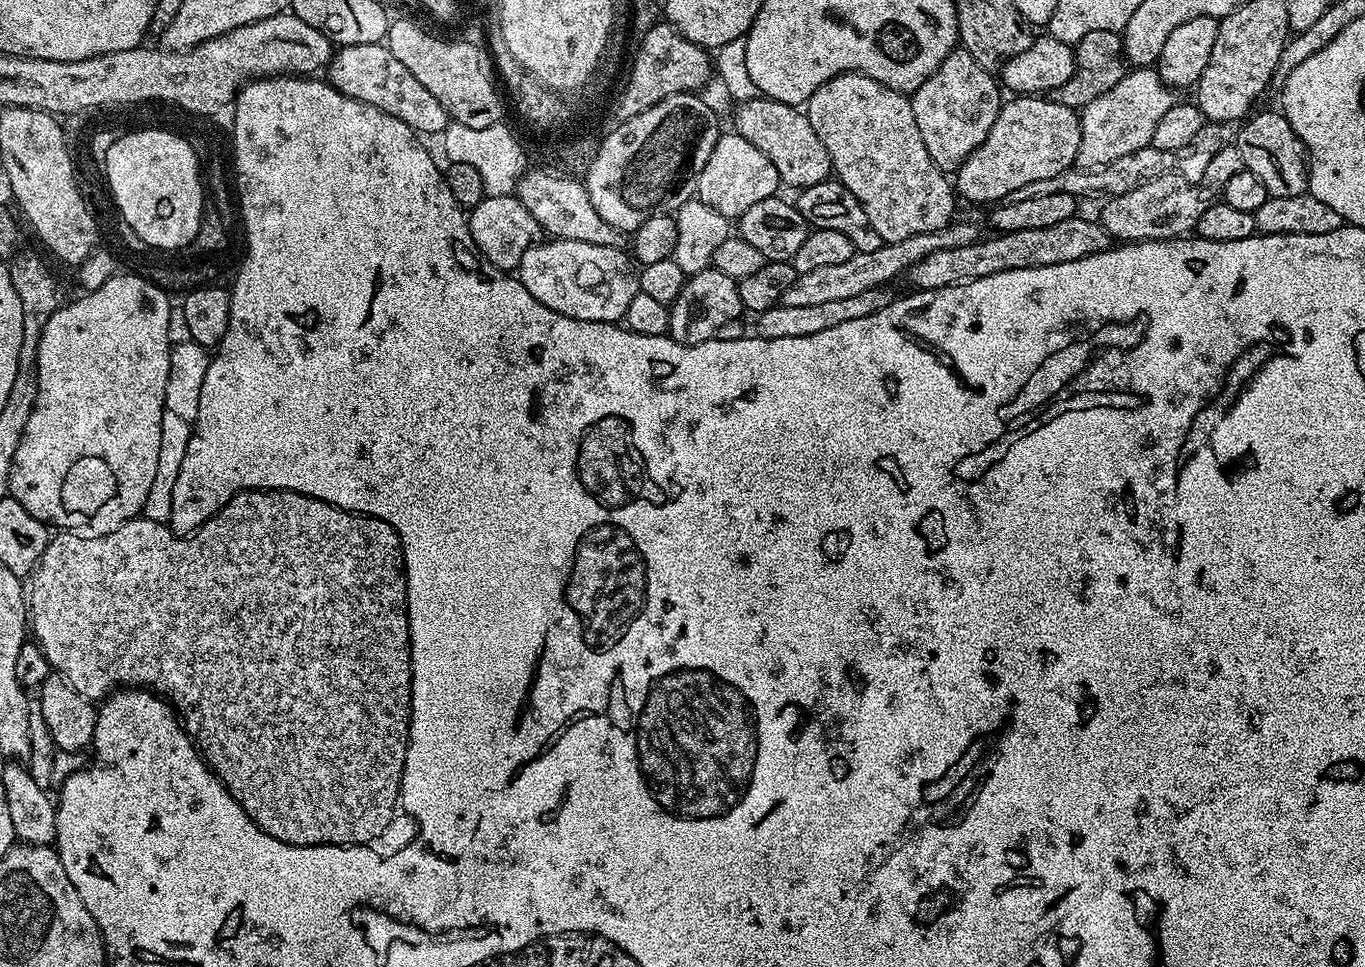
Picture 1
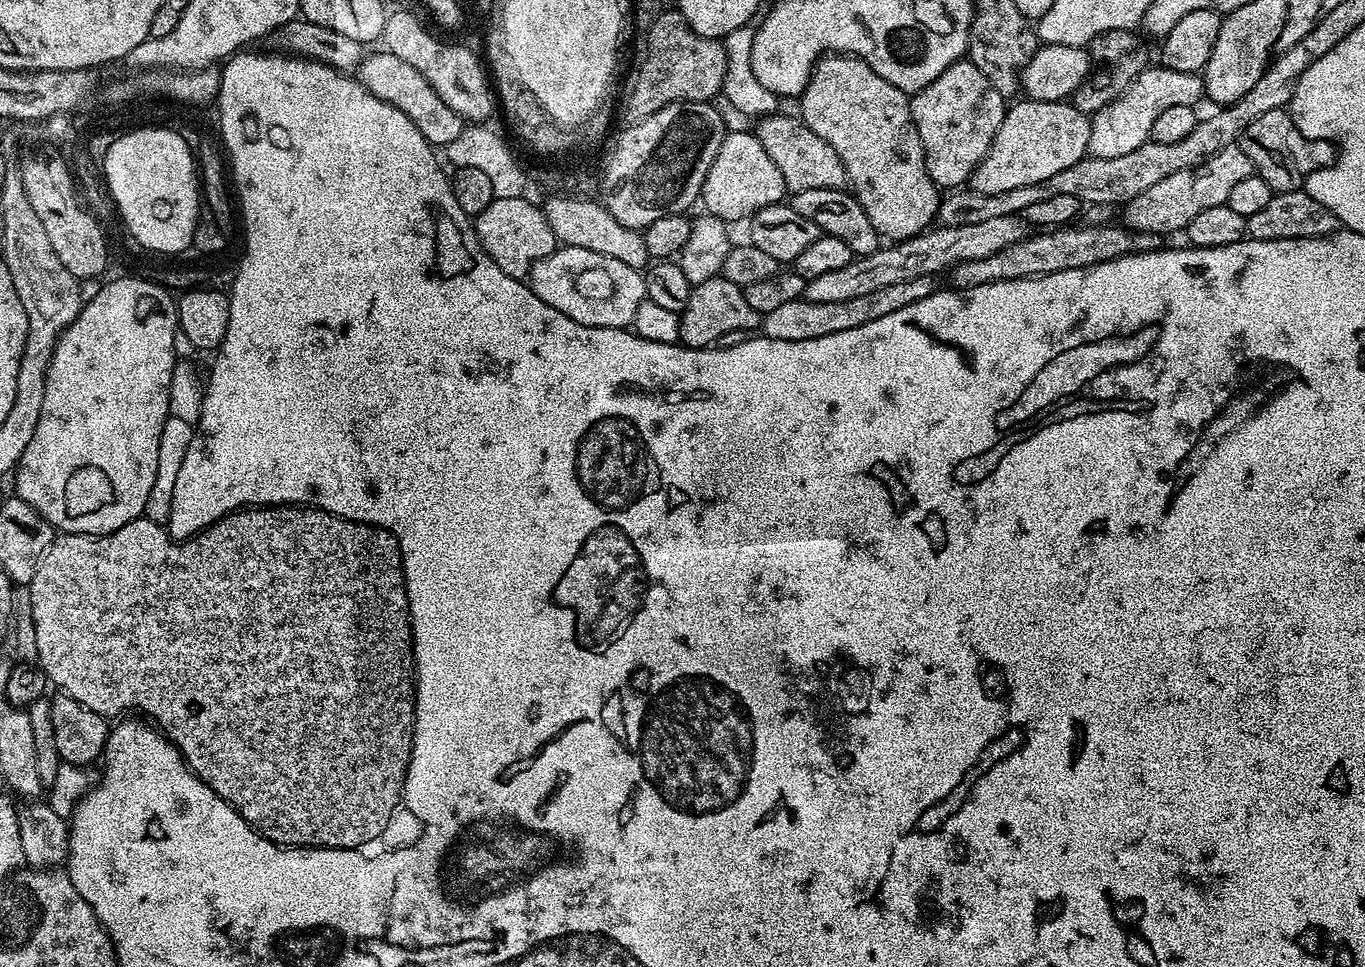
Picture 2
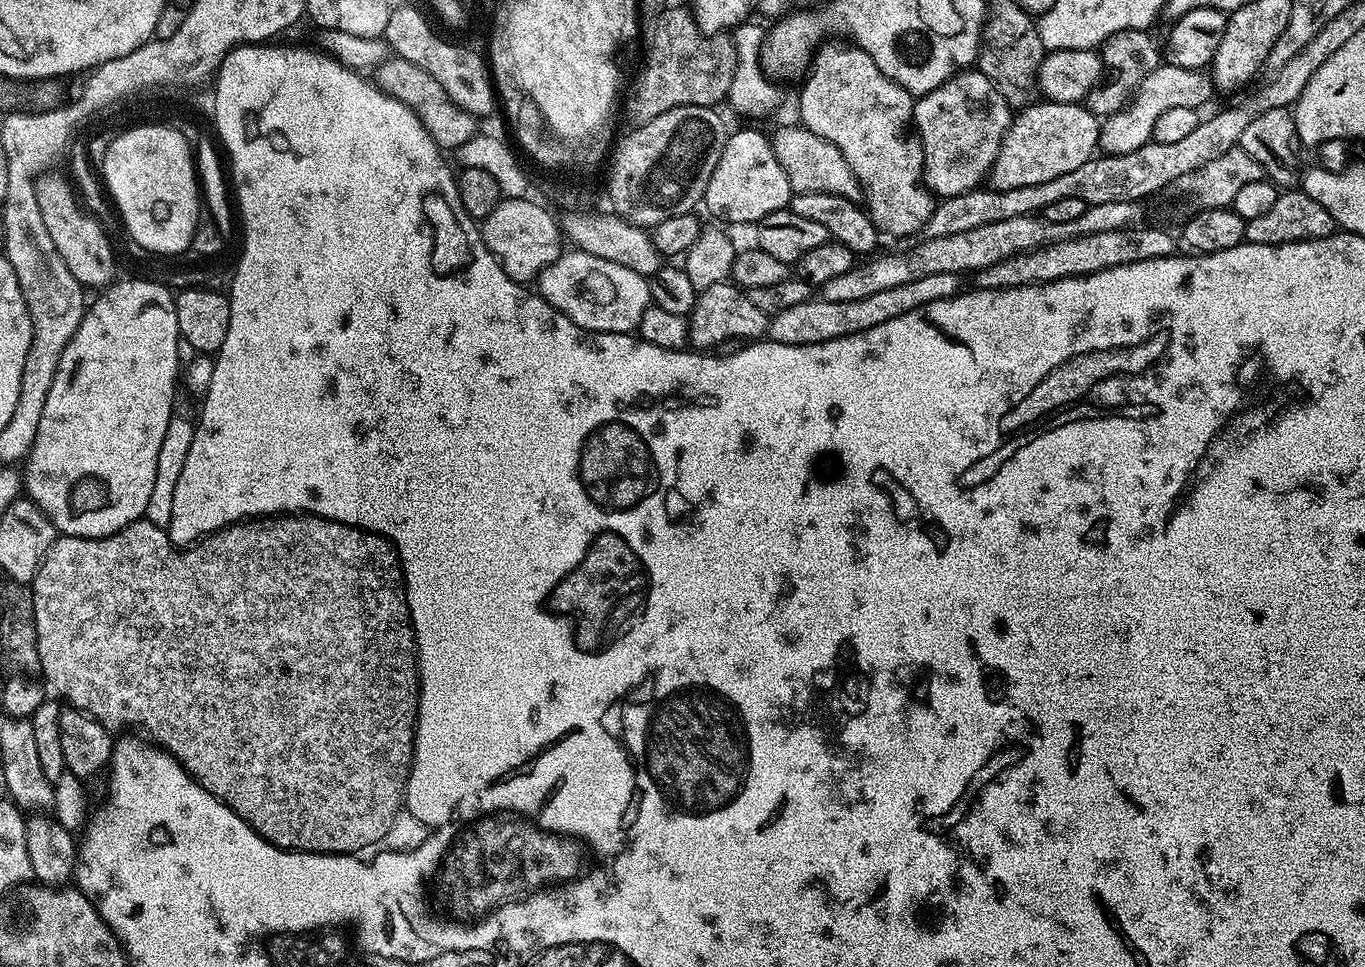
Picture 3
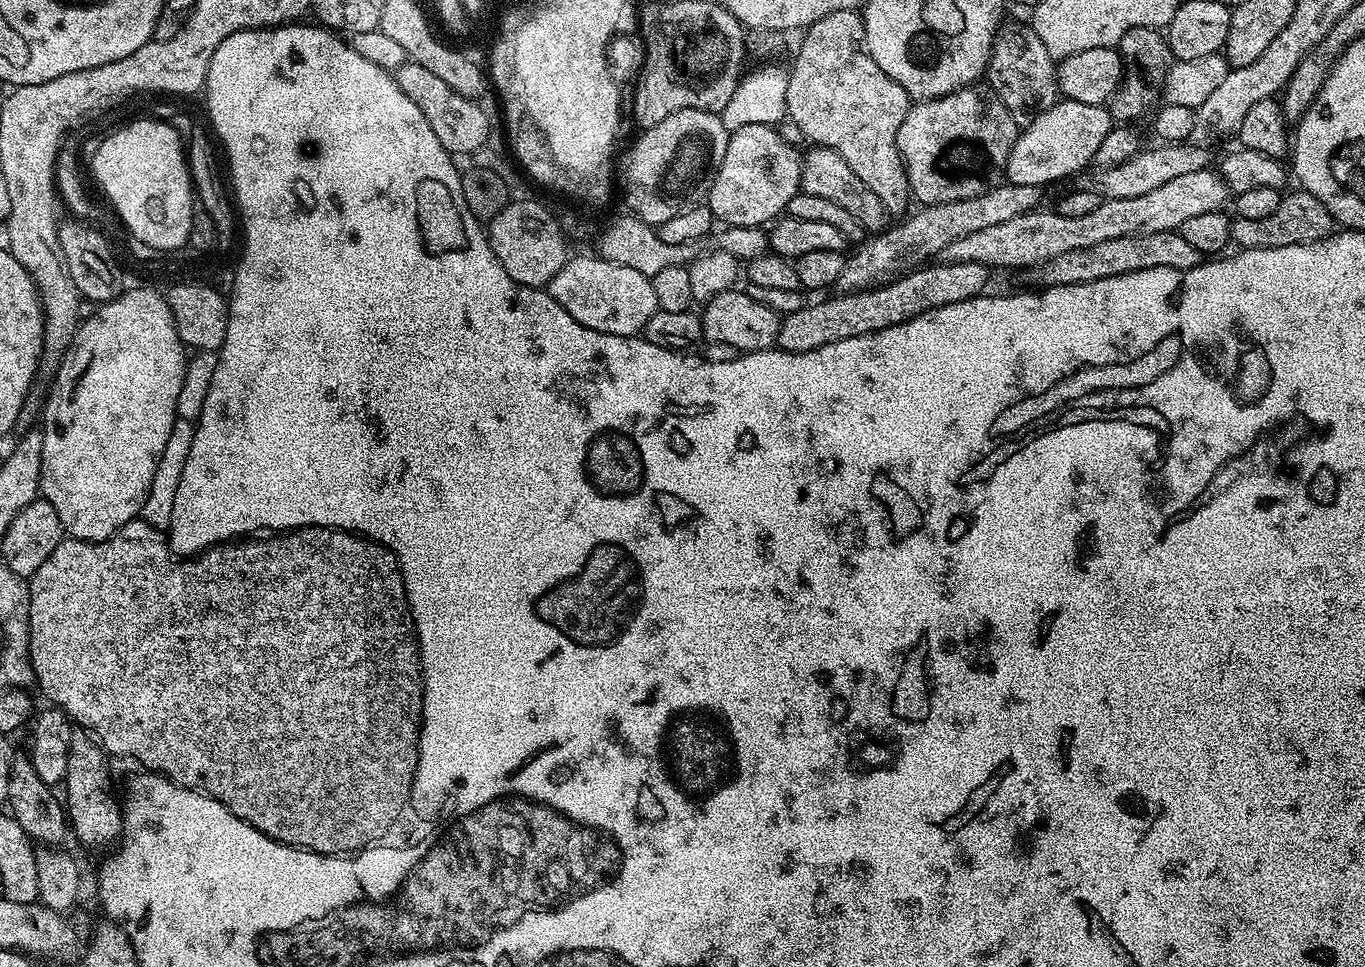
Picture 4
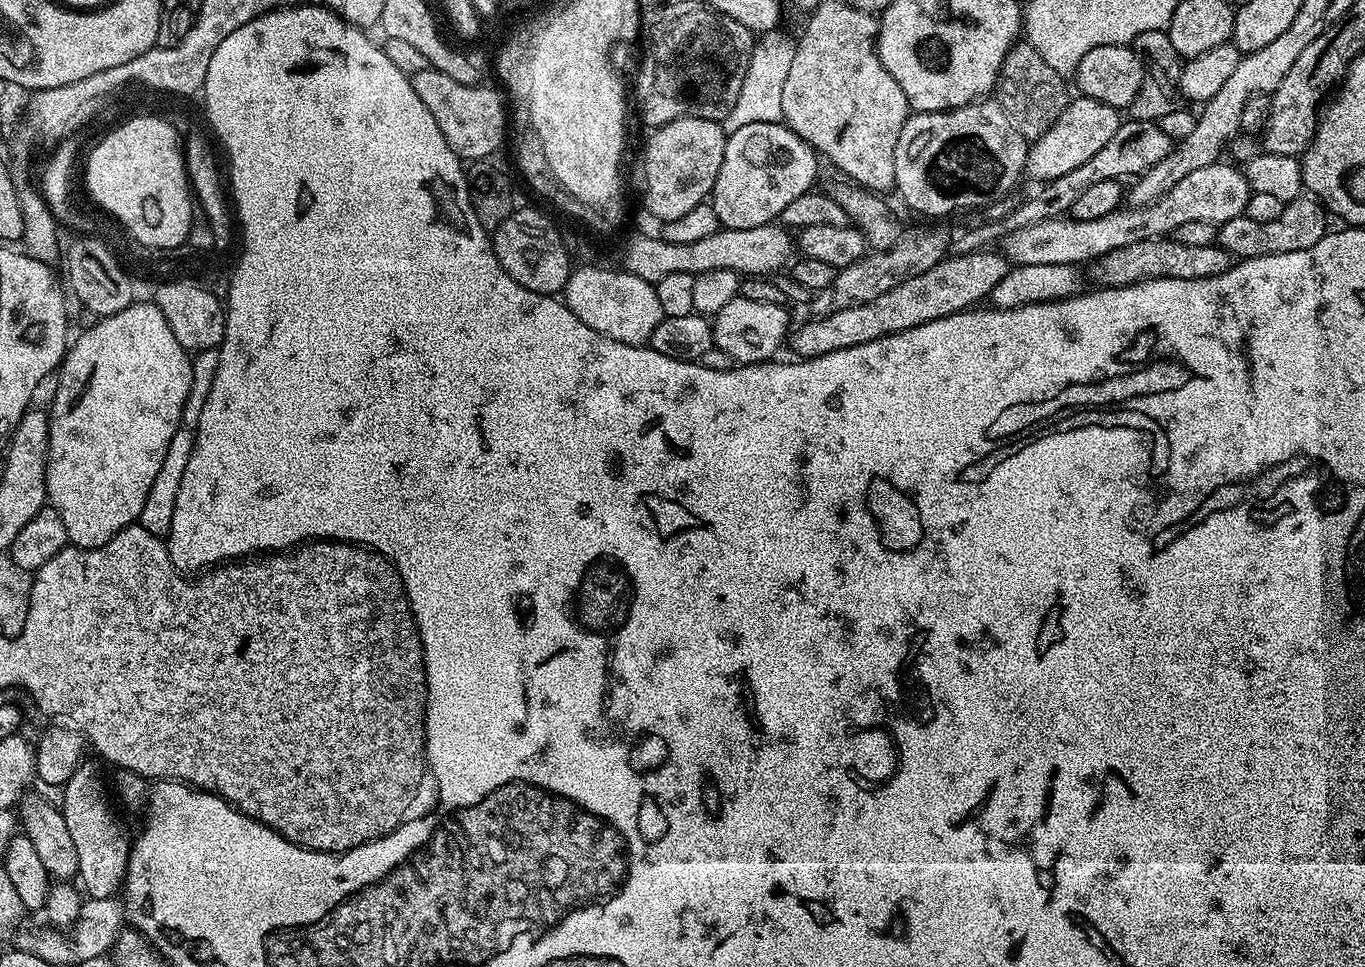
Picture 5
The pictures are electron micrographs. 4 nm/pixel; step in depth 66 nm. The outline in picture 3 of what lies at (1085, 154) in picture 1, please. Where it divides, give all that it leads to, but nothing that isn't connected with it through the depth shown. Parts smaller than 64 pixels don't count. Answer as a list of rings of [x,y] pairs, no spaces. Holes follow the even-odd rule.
[[[1167,62],[1160,63],[1146,77],[1132,103],[1123,112],[1109,116],[1101,123],[1099,151],[1110,156],[1117,156],[1130,154],[1130,150],[1138,150],[1152,140],[1154,122],[1158,119],[1158,114],[1170,110],[1173,106],[1203,109],[1203,104],[1211,98],[1212,92],[1214,93],[1214,81],[1205,69],[1174,66]]]

